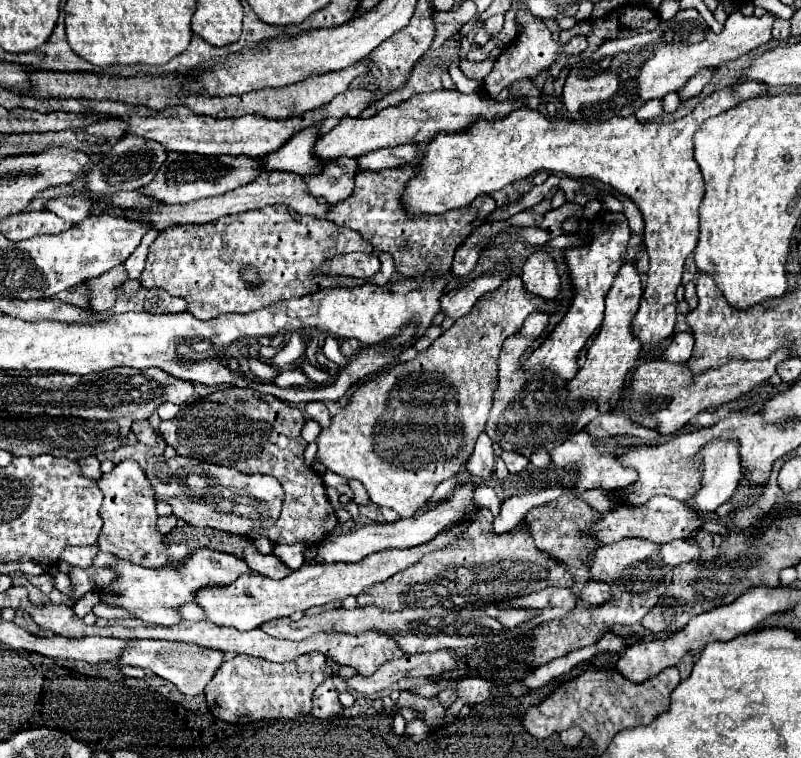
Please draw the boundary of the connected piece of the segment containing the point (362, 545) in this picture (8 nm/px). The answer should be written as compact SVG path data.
M466 484L462 488L458 488L454 492L454 496L450 496L446 502L438 504L436 508L424 512L424 514L416 514L416 518L400 518L396 524L386 524L386 526L362 526L352 530L346 536L332 536L328 538L328 542L324 542L324 546L320 546L320 552L316 554L316 562L360 562L362 558L380 552L380 550L388 550L388 548L412 548L418 544L424 544L428 540L432 540L440 530L444 530L444 526L450 526L452 522L456 522L456 518L460 518L460 514L468 514L468 510L478 510L472 504L472 484Z

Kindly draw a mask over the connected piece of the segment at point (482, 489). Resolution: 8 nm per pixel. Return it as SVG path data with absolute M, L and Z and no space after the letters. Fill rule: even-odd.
M480 484L476 490L474 490L474 502L476 502L476 506L478 508L488 508L494 516L498 514L498 510L500 510L500 500L498 500L498 496L496 496L496 492L494 492L494 488L490 488L490 486L484 486L484 484Z

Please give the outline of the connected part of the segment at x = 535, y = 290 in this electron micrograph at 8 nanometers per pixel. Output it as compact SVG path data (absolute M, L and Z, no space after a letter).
M544 250L534 252L524 264L522 282L528 292L544 298L546 302L554 300L560 290L560 278L552 256Z

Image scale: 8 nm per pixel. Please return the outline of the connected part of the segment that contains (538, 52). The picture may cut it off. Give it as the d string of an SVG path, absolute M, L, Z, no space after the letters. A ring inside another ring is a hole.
M518 8L516 12L516 22L522 26L522 30L518 32L518 38L506 46L502 50L502 54L496 58L494 62L494 68L492 72L484 78L484 84L482 84L482 94L490 96L490 98L496 98L506 86L518 82L518 80L524 80L524 78L534 78L538 76L542 70L550 68L550 64L554 62L556 58L556 52L560 50L560 44L552 40L550 36L550 30L546 28L546 24L542 22L542 18L530 14L526 8Z

